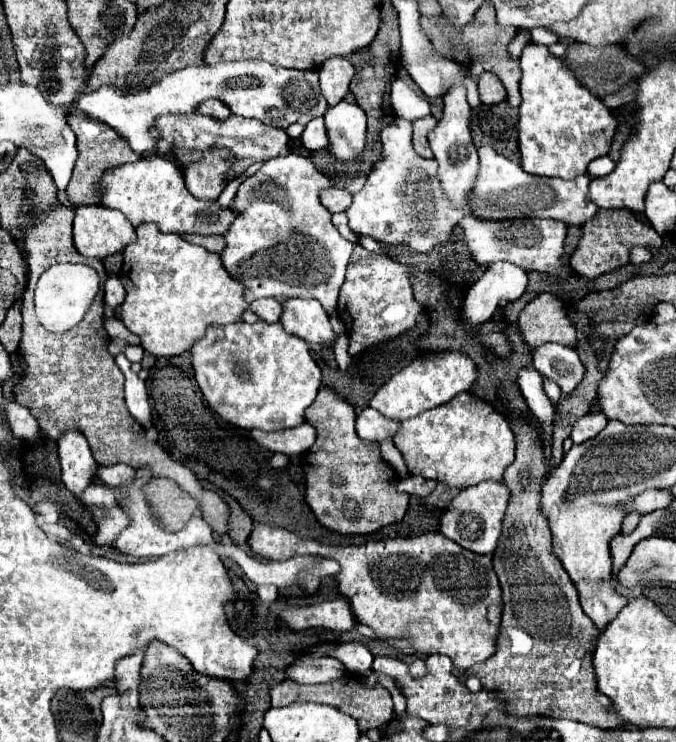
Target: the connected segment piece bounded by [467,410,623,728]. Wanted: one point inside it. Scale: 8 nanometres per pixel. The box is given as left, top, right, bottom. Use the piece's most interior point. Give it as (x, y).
(544, 633)

